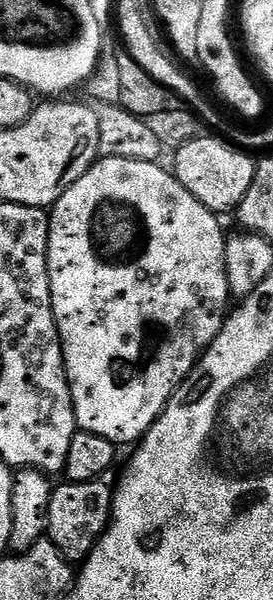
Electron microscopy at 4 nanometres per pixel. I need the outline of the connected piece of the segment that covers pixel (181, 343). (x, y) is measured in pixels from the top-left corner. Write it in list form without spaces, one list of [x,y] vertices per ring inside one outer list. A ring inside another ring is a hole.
[[[125,157],[112,159],[100,158],[82,175],[77,182],[69,185],[65,193],[50,208],[49,218],[49,249],[47,264],[49,265],[49,281],[53,297],[53,313],[57,321],[57,329],[63,346],[67,380],[71,386],[73,409],[75,410],[75,425],[80,431],[88,431],[97,437],[105,437],[110,443],[138,444],[143,434],[157,421],[157,417],[167,407],[167,402],[184,381],[188,373],[195,368],[199,358],[217,333],[221,333],[223,320],[229,314],[227,299],[229,288],[225,273],[225,230],[219,224],[220,216],[216,212],[205,209],[181,181],[170,170],[161,167],[158,162],[149,160],[127,160]]]

